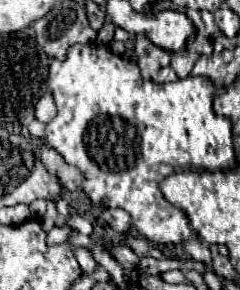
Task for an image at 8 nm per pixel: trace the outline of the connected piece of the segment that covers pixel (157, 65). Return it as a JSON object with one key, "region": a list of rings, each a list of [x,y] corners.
{"region":[[[144,35],[136,37],[134,53],[138,57],[138,67],[142,71],[142,77],[146,81],[154,79],[158,75],[158,71],[170,63],[170,53],[162,51],[160,47],[154,47]]]}

